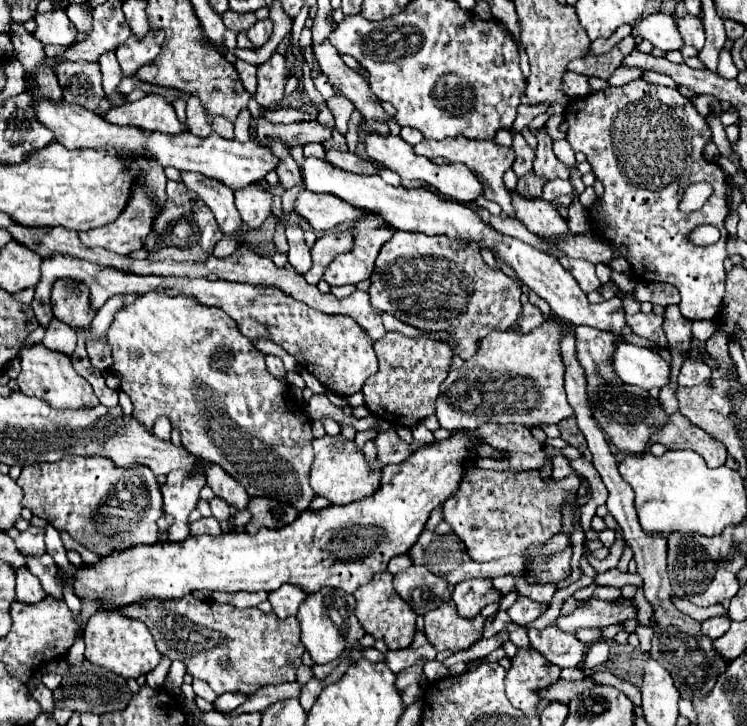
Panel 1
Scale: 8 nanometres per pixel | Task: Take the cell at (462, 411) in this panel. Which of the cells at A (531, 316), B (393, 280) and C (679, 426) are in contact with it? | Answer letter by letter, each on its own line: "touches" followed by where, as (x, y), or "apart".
A: touches (532, 329)
B: touches (484, 338)
C: apart

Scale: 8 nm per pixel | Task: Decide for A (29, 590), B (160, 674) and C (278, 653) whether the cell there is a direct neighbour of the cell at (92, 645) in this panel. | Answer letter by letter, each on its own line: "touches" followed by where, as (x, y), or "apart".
A: apart
B: touches (155, 666)
C: touches (147, 627)

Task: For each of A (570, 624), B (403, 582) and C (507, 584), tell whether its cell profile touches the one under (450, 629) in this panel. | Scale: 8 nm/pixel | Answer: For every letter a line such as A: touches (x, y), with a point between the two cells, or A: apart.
A: apart
B: touches (438, 607)
C: apart

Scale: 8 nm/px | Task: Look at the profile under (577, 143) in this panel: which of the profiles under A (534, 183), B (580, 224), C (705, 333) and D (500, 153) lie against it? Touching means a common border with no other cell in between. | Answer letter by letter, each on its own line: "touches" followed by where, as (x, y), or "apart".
A: apart
B: touches (589, 219)
C: touches (703, 319)
D: apart

